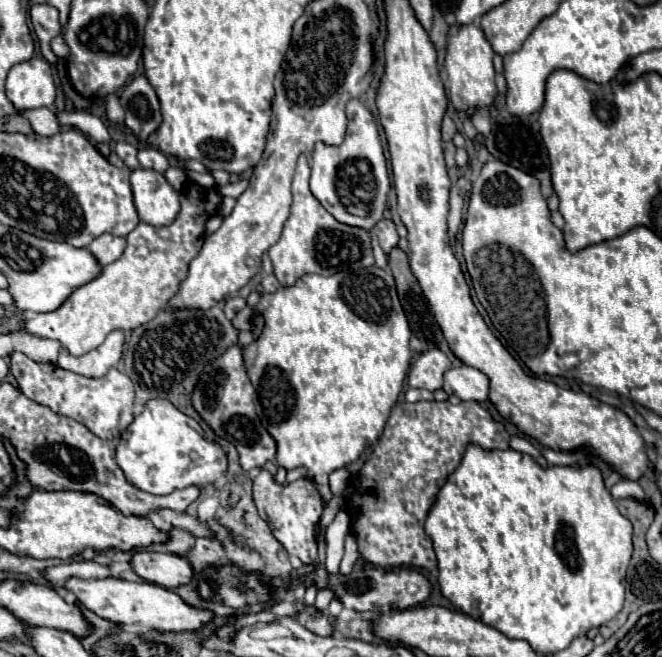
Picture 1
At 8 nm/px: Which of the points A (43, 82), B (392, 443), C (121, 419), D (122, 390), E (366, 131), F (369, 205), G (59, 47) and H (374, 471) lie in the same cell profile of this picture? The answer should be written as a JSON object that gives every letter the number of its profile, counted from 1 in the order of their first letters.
{"A":1,"B":2,"C":3,"D":3,"E":4,"F":4,"G":5,"H":2}

